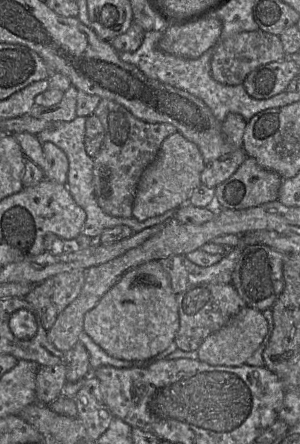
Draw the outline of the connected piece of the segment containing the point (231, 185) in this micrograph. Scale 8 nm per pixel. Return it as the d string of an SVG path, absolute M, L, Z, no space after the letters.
M246 157L236 172L214 188L214 207L242 210L278 200L283 178Z

